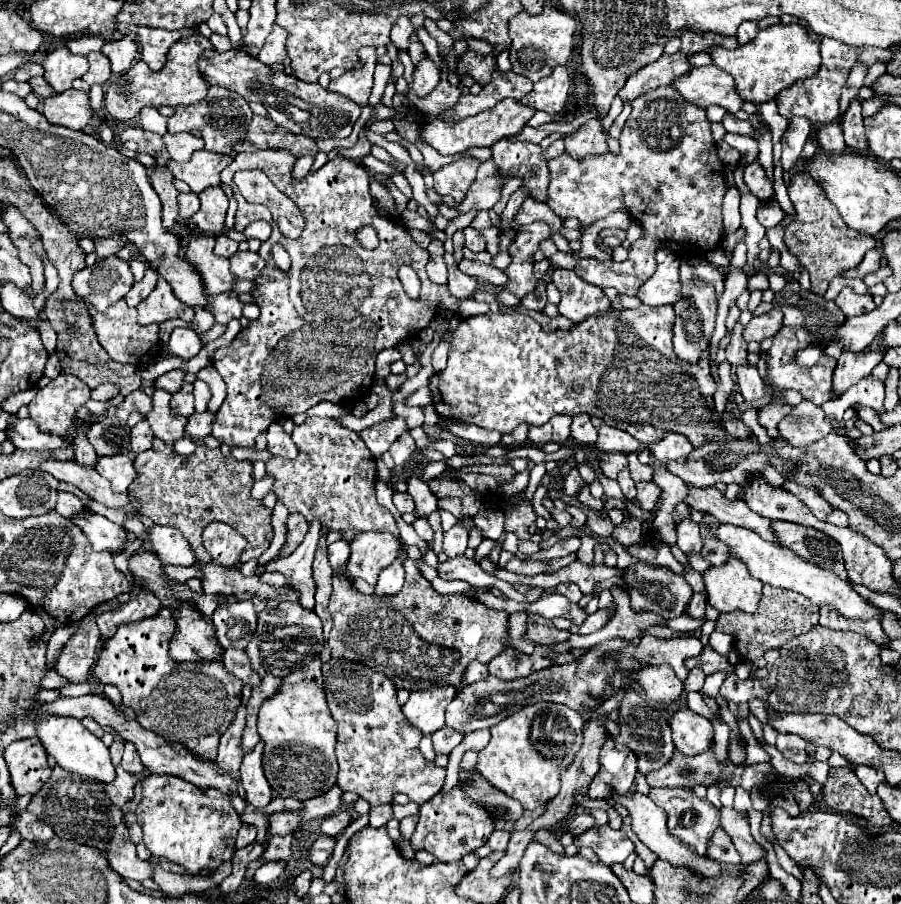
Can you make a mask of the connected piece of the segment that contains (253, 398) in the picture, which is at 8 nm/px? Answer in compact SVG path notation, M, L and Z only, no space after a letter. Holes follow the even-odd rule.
M268 150L268 152L256 152L256 154L238 154L228 168L222 170L220 180L222 184L230 186L234 192L234 198L238 200L238 210L234 218L234 228L244 230L250 222L264 220L272 226L272 234L266 242L262 242L258 254L266 260L264 270L254 278L254 290L250 292L252 298L258 298L260 306L260 318L252 320L246 328L240 330L240 334L232 340L228 348L218 348L214 352L212 364L220 372L222 380L226 382L228 396L222 402L220 410L216 412L214 422L210 424L212 436L220 444L228 444L230 448L254 448L256 438L268 430L272 422L280 418L290 416L290 408L294 404L294 412L306 412L308 408L316 406L322 400L328 400L332 404L342 404L352 400L360 400L368 394L372 382L374 382L374 362L380 350L398 346L412 334L420 332L424 326L432 322L432 318L440 310L450 310L456 312L462 300L456 300L454 296L448 294L446 286L430 282L426 274L426 262L429 261L430 254L422 250L410 234L396 222L380 218L374 200L370 196L370 176L366 168L348 158L334 158L328 164L324 164L318 172L308 174L300 182L292 184L290 180L290 170L294 166L296 158L288 154L286 150ZM260 168L266 172L270 182L284 192L290 200L296 202L296 206L304 212L306 218L306 230L298 240L284 240L280 234L278 226L272 222L272 214L268 206L264 204L248 204L244 196L238 192L232 176L236 170L252 170ZM362 226L374 226L378 230L380 246L376 250L366 250L362 248L354 232ZM272 244L282 244L290 258L292 266L284 274L284 270L276 268L276 264L268 258L270 246ZM402 264L410 264L418 276L422 278L422 298L412 300L406 296L402 290L402 284L398 280L398 270Z

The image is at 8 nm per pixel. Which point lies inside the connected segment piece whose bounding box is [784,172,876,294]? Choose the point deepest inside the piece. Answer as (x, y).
(819, 238)

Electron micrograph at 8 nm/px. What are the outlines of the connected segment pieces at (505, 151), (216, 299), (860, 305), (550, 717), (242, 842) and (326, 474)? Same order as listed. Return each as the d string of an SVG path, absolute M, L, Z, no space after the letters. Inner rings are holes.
M500 140L492 146L492 160L502 178L502 186L512 178L520 178L522 188L530 192L528 198L548 202L550 170L540 144Z
M222 292L222 294L210 294L208 300L208 312L214 316L218 324L228 324L232 318L242 316L242 302L238 302L236 292Z
M844 288L834 302L846 316L860 316L860 314L876 308L870 294L862 296L862 294L856 294L852 288Z
M542 702L540 706L522 708L490 730L492 738L488 746L478 752L478 772L484 774L492 786L518 800L522 808L532 810L552 800L556 796L556 788L560 792L562 772L572 764L584 740L584 718L568 706ZM568 744L574 744L574 756L570 756Z
M243 824L238 831L236 839L236 849L243 848L254 842L257 837L257 830L253 825Z
M308 416L304 424L296 426L292 432L292 440L298 446L296 460L276 460L270 458L266 462L266 474L274 478L272 492L276 498L290 510L290 514L302 514L308 524L318 520L322 528L328 532L342 532L342 538L346 542L352 542L356 534L374 530L374 532L390 532L392 536L400 538L400 530L392 514L378 506L374 496L374 484L376 484L376 462L370 454L364 440L358 436L358 432L344 428L338 420L332 418L316 418Z

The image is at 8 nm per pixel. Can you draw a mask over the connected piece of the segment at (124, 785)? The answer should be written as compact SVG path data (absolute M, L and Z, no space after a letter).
M122 766L116 768L116 780L112 784L106 784L106 796L112 804L124 806L134 796L134 784L142 778L146 778L150 772L144 770L142 774L128 774L122 770Z

